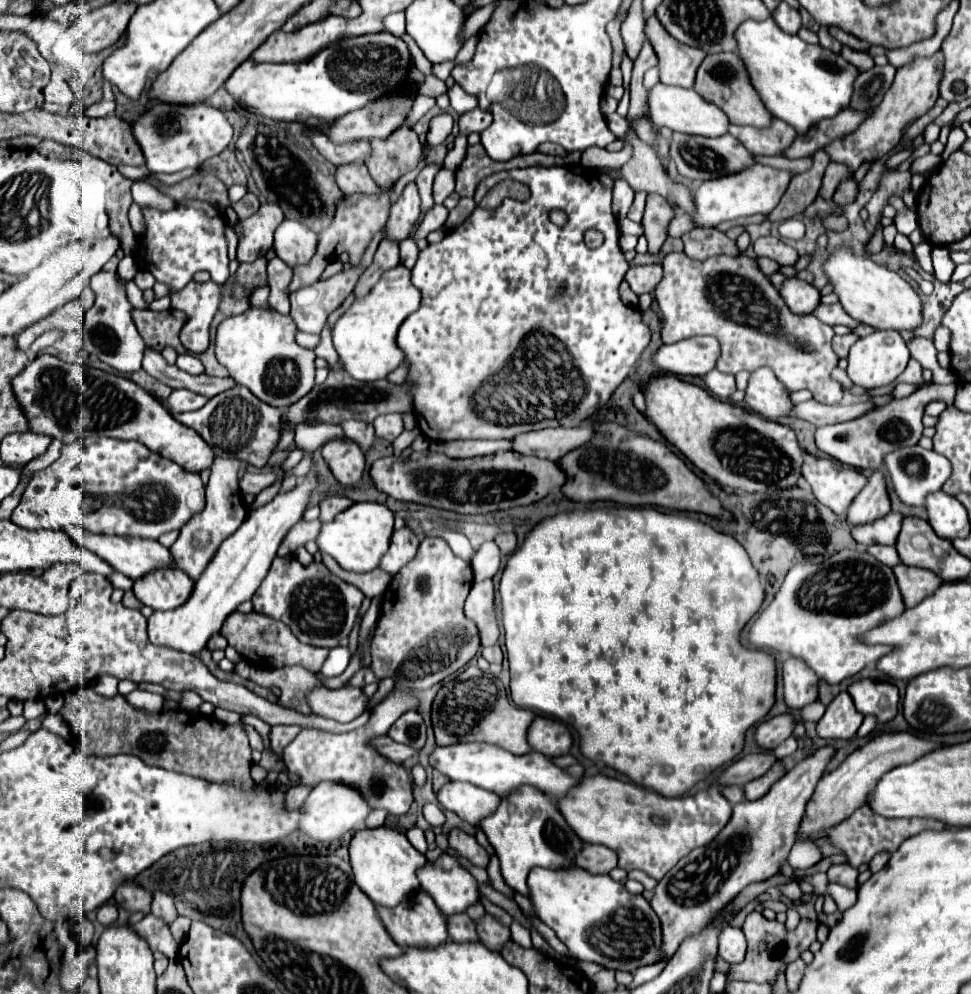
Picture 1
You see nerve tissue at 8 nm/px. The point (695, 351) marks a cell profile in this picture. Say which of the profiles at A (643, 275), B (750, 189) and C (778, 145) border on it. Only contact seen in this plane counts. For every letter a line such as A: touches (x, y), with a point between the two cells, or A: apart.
A: apart
B: apart
C: apart

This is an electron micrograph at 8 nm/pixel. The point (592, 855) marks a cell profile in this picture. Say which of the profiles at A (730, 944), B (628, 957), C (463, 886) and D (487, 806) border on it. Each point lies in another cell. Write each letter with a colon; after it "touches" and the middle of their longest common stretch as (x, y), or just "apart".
A: apart
B: touches (591, 872)
C: apart
D: apart

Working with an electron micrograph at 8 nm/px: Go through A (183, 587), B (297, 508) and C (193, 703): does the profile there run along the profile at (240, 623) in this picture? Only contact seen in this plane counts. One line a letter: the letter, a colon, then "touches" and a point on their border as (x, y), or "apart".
A: apart
B: touches (226, 619)
C: apart

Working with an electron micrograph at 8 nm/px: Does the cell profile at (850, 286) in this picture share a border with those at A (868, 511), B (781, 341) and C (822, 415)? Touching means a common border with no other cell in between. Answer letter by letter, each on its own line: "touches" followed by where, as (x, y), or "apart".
A: apart
B: apart
C: apart

